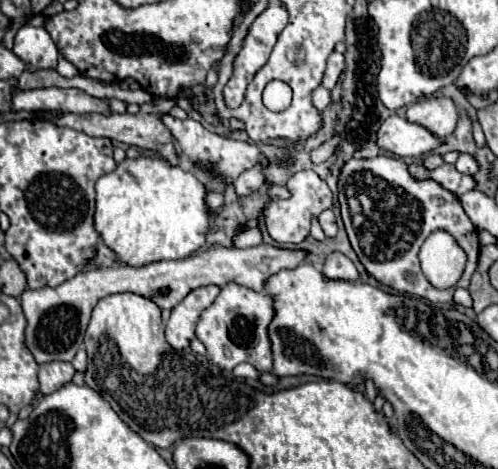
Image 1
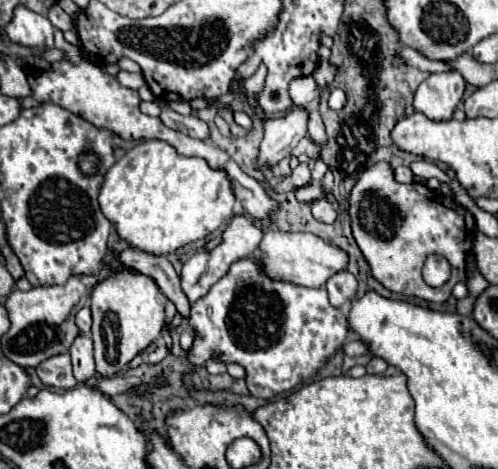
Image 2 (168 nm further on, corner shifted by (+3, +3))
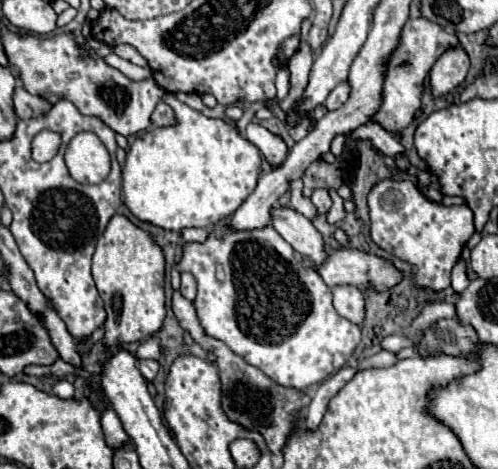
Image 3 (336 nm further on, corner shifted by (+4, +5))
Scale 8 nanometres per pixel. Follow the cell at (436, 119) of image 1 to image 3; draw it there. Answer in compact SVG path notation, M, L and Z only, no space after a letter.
M461 44L447 48L431 68L431 88L435 96L453 92L467 76L469 56Z

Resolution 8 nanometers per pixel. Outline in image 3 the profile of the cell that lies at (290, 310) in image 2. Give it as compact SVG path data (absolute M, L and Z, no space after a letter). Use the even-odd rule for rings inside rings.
M223 218L209 232L205 242L183 242L183 256L175 268L177 272L191 272L197 280L197 298L193 304L203 330L225 342L235 354L241 354L249 364L261 368L281 386L301 390L323 382L347 364L361 342L359 326L341 318L333 308L331 288L323 282L321 274L313 266L307 266L303 256L297 254L271 224L255 230L233 230L229 218ZM217 262L223 266L221 280L215 274Z

